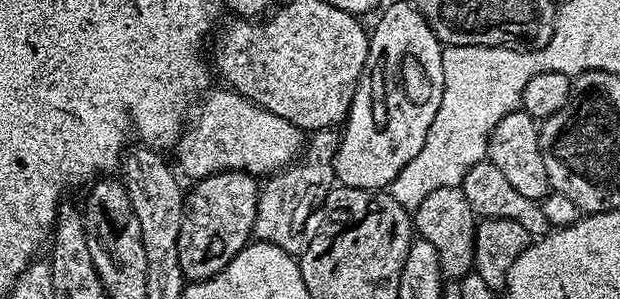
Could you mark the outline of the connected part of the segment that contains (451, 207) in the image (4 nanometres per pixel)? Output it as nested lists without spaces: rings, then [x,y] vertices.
[[[449,186],[448,188],[436,188],[420,200],[420,204],[412,211],[412,226],[418,238],[428,240],[432,248],[436,248],[436,256],[440,260],[440,268],[443,275],[450,280],[461,280],[474,268],[474,228],[476,225],[476,215],[468,204],[461,188]]]

